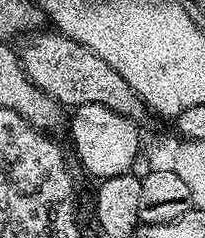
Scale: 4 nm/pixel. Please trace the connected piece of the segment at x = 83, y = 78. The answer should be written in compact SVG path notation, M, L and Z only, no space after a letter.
M35 32L21 43L22 48L20 46L22 67L24 72L28 72L36 88L48 92L48 96L52 96L64 108L104 104L104 108L112 108L112 112L122 114L126 118L141 119L144 107L140 96L136 96L128 80L124 80L124 76L120 76L120 72L116 72L112 64L100 60L96 52L84 48L84 44L76 44L76 40L68 36L57 32L46 33Z

